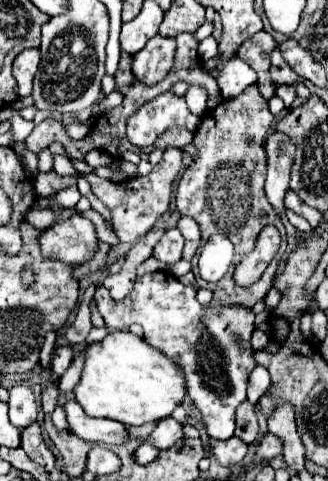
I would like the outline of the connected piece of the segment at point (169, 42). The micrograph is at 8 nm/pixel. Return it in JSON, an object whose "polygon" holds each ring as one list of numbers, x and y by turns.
{"polygon":[[154,36,144,46,144,50,134,54,134,64,132,64,134,76,146,86,154,86,168,74,168,68,172,66,174,60,174,50,176,50,174,38]]}

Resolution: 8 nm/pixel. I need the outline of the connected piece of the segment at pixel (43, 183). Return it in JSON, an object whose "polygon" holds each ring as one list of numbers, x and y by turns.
{"polygon":[[48,172,48,174,38,174,34,178,34,188,38,196,52,196,58,190,64,190,68,186,76,184,76,176,58,176,56,172]]}

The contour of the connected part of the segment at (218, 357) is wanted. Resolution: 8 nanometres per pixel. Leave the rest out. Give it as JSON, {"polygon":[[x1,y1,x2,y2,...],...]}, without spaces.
{"polygon":[[168,272,138,276,134,290,122,302,114,302,104,286,96,286,94,302,108,330,122,330,122,324,140,324,146,342,178,362,188,382,188,396,200,410,210,438,228,440,234,436,234,412,246,400,248,376,256,366,248,346,254,330,252,310,202,306,196,300,196,288,184,286]]}

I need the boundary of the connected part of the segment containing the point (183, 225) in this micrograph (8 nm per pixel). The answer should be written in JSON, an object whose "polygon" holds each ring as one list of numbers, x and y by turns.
{"polygon":[[182,216,182,218,178,220,178,226,176,226,176,228,182,232,182,236,184,236,184,240,186,240,184,260,192,260,192,256,196,254,196,250,198,250,198,246,200,246,200,228,198,228,198,224,196,224,192,218,188,218,188,216]]}

